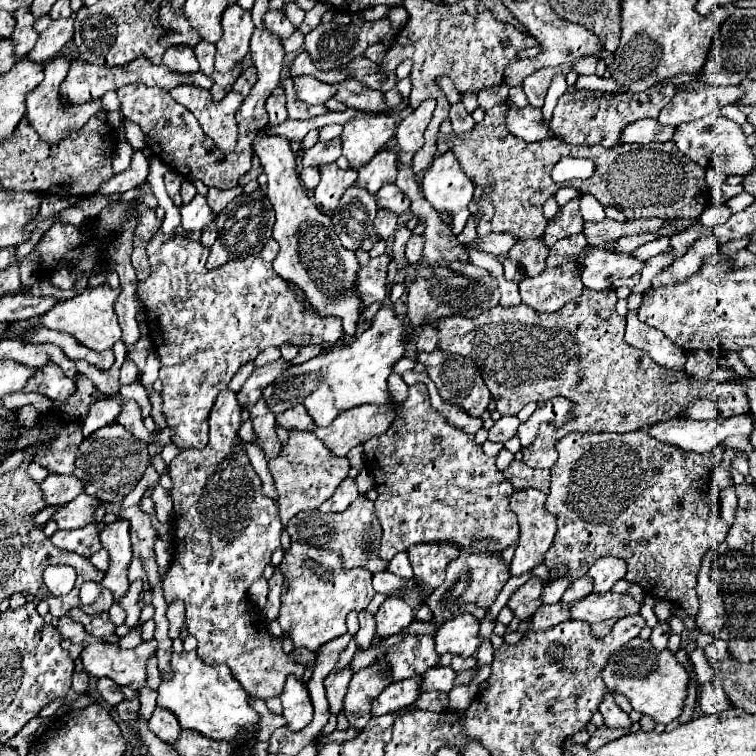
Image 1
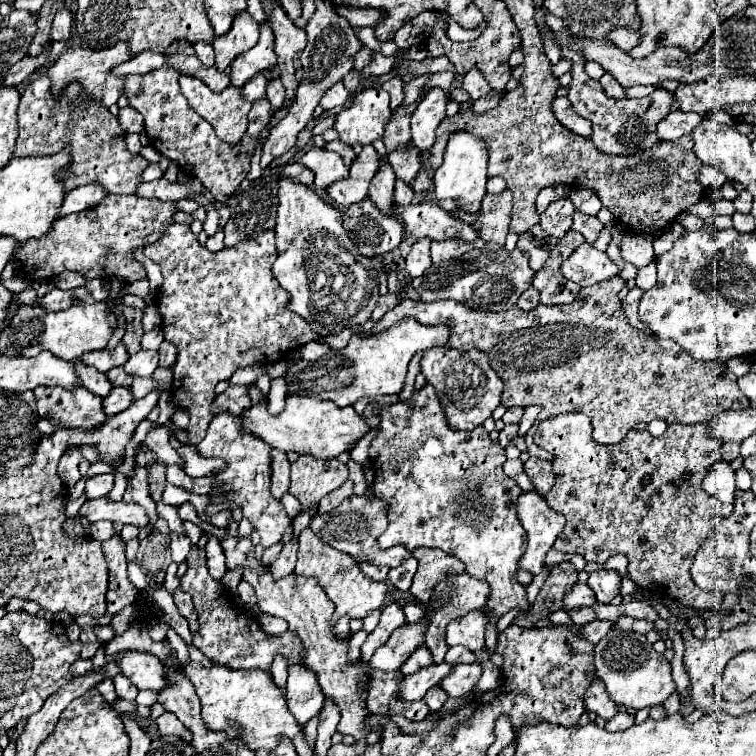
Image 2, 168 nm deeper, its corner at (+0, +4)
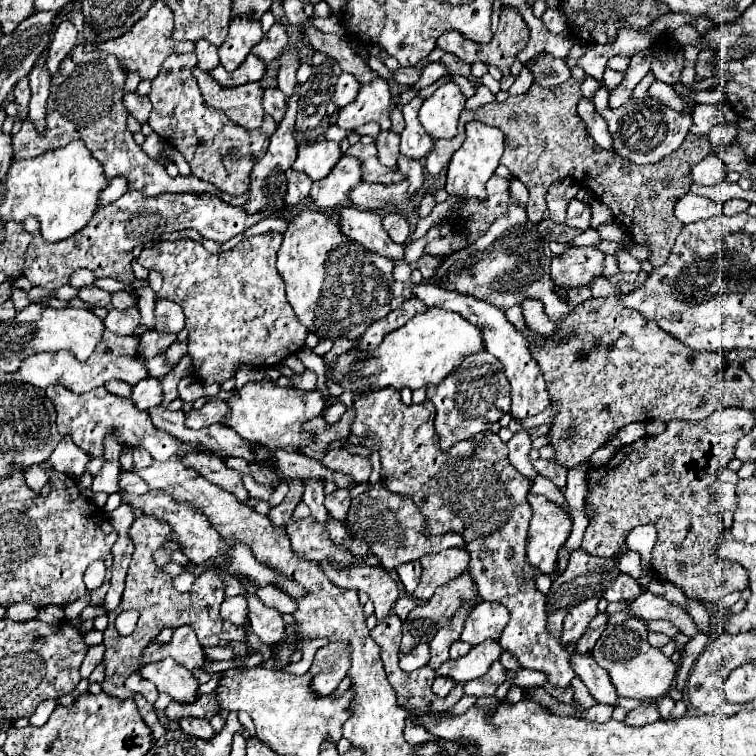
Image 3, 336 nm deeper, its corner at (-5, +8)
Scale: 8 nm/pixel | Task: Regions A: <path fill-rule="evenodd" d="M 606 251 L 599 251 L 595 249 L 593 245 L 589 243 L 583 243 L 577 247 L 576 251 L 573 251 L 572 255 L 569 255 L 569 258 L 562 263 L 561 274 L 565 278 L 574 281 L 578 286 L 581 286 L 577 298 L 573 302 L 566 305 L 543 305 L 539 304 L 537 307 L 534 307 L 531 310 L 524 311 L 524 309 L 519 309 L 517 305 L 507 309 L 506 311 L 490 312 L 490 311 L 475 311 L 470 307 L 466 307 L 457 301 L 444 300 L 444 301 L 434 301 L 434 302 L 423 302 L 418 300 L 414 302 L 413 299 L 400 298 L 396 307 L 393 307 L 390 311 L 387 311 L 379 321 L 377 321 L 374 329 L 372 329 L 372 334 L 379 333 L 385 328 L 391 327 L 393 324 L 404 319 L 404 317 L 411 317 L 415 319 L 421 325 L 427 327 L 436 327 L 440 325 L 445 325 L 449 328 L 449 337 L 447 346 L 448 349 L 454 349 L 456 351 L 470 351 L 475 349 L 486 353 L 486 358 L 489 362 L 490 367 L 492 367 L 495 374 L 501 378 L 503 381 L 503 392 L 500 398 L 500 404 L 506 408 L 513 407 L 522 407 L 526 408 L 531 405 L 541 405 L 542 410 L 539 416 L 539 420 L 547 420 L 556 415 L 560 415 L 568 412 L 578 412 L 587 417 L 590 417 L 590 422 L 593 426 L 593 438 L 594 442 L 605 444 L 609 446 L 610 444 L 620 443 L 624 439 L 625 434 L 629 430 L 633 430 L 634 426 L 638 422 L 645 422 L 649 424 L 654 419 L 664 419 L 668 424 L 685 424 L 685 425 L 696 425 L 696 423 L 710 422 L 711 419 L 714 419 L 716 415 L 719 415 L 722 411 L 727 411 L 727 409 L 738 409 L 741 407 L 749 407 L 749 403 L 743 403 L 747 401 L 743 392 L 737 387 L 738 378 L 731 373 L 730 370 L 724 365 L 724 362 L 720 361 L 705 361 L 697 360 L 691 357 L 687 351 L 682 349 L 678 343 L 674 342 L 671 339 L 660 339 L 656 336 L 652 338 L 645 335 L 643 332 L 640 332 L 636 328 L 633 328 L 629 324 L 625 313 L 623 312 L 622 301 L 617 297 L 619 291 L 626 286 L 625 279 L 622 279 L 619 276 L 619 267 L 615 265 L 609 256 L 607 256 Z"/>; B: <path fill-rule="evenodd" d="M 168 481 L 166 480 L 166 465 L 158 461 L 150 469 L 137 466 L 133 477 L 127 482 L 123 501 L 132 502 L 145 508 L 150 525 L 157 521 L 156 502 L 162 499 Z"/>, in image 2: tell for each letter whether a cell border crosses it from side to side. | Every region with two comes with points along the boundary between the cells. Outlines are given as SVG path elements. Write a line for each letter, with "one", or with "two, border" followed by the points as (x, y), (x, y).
A: two, border (617, 276), (606, 278), (582, 288)
B: two, border (149, 469), (147, 474), (149, 493), (155, 502)

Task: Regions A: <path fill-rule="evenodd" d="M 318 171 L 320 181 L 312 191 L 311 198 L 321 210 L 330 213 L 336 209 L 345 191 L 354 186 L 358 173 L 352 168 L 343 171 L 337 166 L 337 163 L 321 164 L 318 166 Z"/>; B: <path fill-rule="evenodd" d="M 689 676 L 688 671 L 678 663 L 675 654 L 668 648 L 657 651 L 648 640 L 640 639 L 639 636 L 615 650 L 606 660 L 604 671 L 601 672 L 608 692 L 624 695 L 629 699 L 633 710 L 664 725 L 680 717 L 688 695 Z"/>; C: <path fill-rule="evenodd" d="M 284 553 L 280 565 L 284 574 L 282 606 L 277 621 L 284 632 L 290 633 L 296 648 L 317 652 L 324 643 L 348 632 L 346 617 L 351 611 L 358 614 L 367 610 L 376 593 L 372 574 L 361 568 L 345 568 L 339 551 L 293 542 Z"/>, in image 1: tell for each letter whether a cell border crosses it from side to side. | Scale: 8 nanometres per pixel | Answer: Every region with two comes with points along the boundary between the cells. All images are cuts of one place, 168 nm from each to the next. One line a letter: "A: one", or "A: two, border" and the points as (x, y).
A: one
B: one
C: one

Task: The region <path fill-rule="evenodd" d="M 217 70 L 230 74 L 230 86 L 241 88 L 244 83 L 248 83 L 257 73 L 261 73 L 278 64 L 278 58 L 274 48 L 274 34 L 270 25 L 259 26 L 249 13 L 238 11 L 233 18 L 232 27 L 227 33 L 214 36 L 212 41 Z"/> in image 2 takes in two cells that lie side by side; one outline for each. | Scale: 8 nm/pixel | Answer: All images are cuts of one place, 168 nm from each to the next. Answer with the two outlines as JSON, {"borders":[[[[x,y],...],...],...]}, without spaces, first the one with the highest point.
{"borders":[[[[246,10],[238,11],[233,18],[231,29],[224,35],[214,36],[212,41],[216,57],[214,67],[222,72],[229,71],[231,63],[238,55],[249,51],[258,43],[259,27]]],[[[262,24],[259,27],[258,43],[249,51],[241,53],[231,63],[229,68],[230,86],[241,88],[257,73],[261,73],[278,64],[274,48],[274,34],[270,25]]]]}

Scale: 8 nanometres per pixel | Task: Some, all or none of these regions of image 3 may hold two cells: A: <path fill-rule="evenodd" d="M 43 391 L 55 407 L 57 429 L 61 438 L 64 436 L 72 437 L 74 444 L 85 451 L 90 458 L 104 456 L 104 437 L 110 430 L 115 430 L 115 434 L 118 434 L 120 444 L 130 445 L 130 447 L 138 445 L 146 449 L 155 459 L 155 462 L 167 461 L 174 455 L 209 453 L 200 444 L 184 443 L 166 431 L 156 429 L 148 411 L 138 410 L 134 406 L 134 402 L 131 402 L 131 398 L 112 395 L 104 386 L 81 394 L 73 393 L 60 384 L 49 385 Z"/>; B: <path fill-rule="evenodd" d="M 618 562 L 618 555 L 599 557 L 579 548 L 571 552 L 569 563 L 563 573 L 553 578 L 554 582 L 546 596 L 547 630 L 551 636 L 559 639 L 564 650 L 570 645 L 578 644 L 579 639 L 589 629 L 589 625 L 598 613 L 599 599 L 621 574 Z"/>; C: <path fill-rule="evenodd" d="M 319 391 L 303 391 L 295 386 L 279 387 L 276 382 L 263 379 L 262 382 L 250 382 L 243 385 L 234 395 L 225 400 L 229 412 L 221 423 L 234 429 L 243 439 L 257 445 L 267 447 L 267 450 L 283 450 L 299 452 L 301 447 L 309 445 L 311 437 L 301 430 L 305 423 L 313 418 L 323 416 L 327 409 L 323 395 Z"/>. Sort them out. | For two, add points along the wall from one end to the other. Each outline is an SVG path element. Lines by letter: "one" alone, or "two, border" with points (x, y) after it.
A: one
B: two, border (598, 600), (595, 597), (587, 598), (574, 606), (565, 615), (562, 622), (560, 639)
C: one

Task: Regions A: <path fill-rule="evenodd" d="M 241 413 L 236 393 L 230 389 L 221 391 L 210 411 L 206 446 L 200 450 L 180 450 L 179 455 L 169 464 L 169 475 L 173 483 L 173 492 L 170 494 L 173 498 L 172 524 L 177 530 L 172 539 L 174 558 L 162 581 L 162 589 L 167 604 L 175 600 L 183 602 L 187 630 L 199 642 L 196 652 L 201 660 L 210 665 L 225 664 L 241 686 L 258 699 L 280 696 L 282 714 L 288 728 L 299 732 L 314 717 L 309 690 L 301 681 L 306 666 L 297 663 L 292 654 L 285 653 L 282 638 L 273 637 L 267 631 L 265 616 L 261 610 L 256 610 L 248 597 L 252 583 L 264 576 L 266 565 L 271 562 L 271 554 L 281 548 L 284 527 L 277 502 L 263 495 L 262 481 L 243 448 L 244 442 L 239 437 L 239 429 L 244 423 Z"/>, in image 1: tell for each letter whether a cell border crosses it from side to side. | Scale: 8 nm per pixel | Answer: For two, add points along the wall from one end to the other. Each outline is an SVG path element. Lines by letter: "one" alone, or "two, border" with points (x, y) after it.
A: two, border (300, 679), (291, 674), (285, 680), (280, 695)

